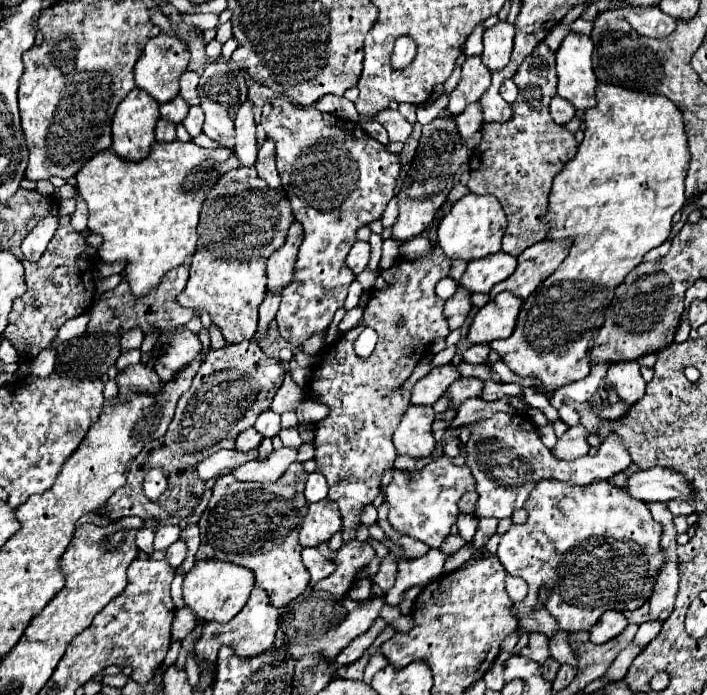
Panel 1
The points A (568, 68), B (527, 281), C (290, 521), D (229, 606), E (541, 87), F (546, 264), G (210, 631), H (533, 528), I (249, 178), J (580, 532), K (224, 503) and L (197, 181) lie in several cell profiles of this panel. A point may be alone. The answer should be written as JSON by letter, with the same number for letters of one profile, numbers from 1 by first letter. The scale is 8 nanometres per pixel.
{"A":1,"B":2,"C":3,"D":4,"E":5,"F":2,"G":6,"H":7,"I":8,"J":7,"K":3,"L":9}

